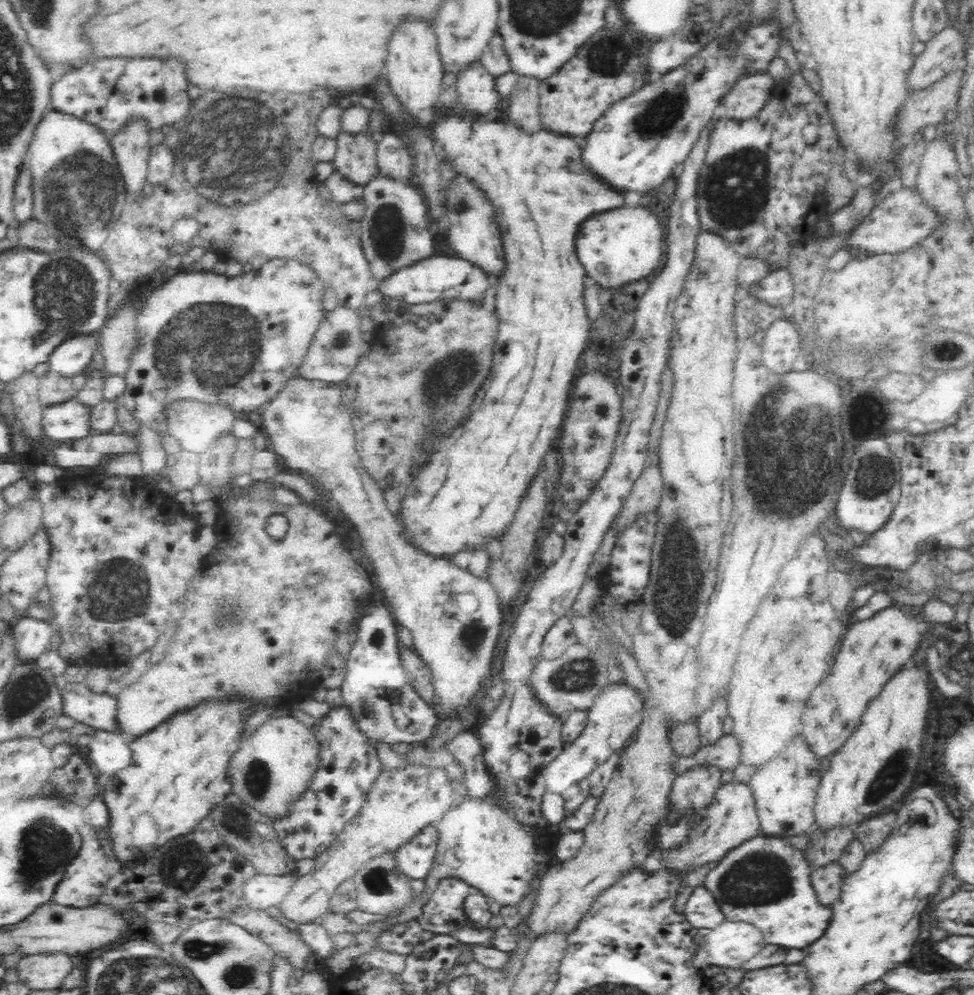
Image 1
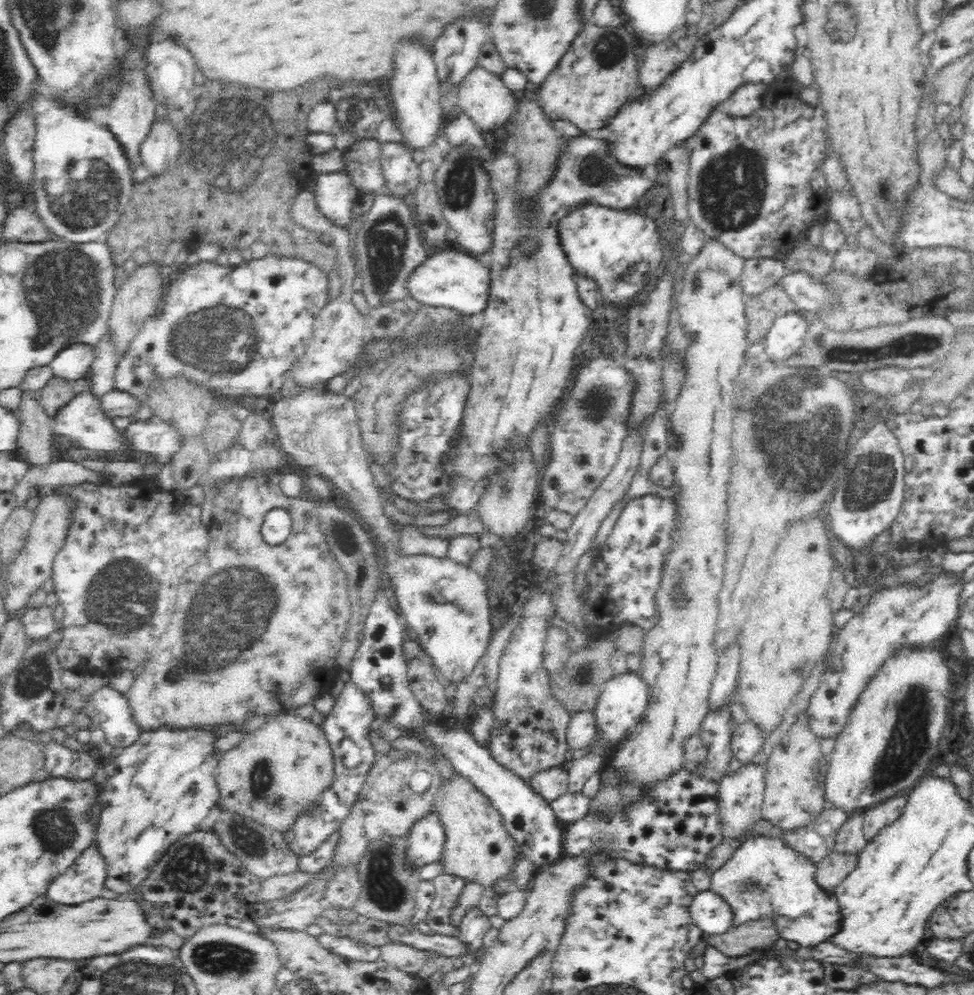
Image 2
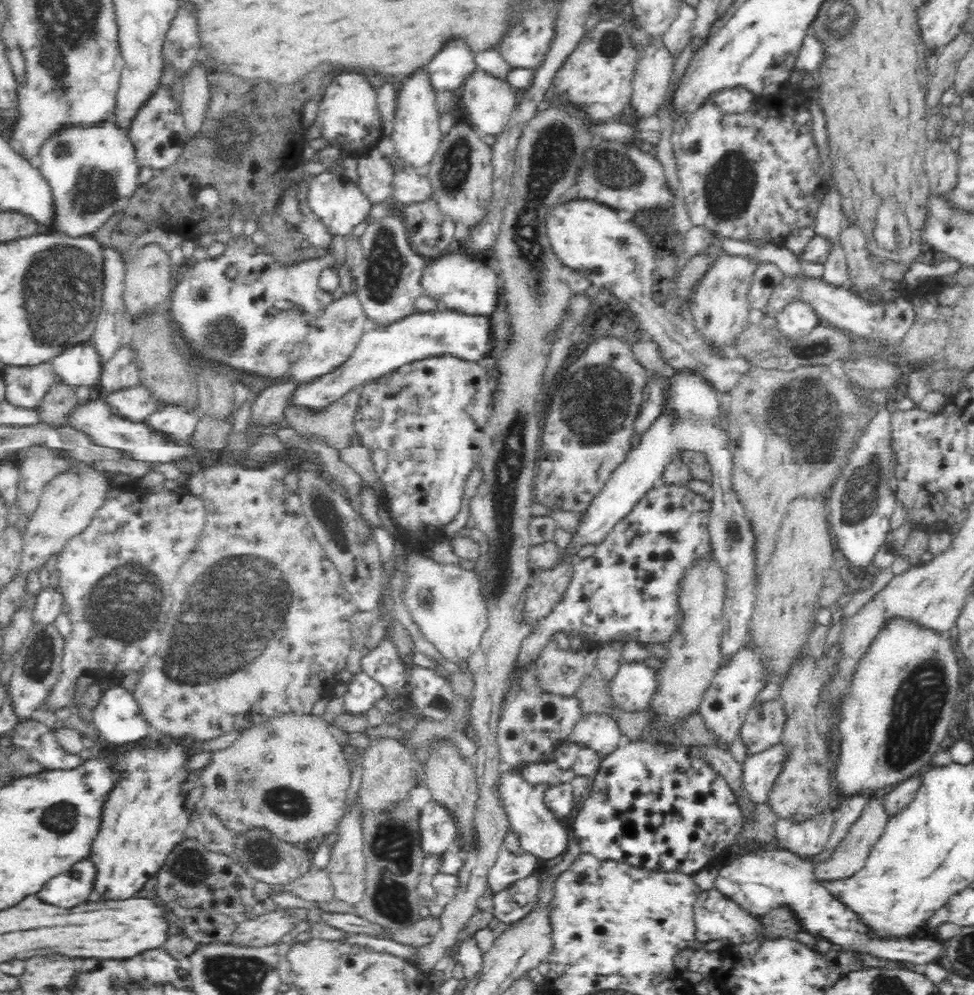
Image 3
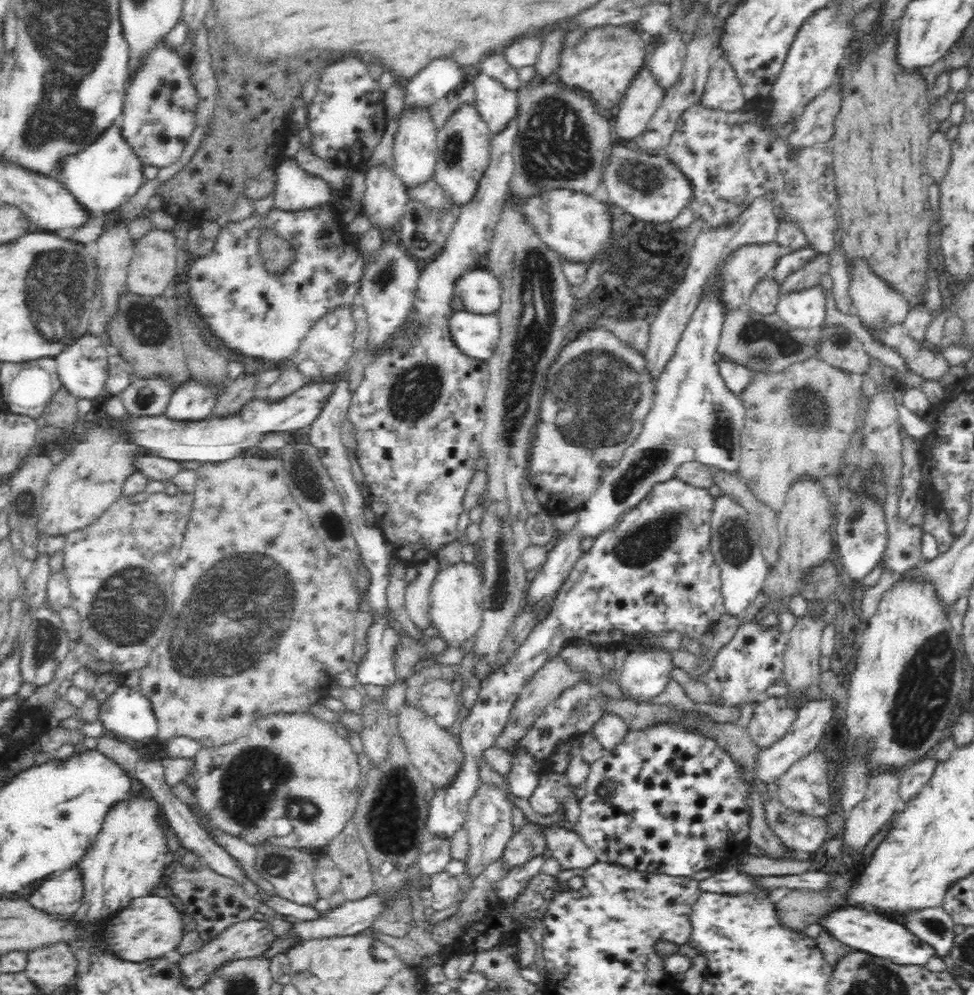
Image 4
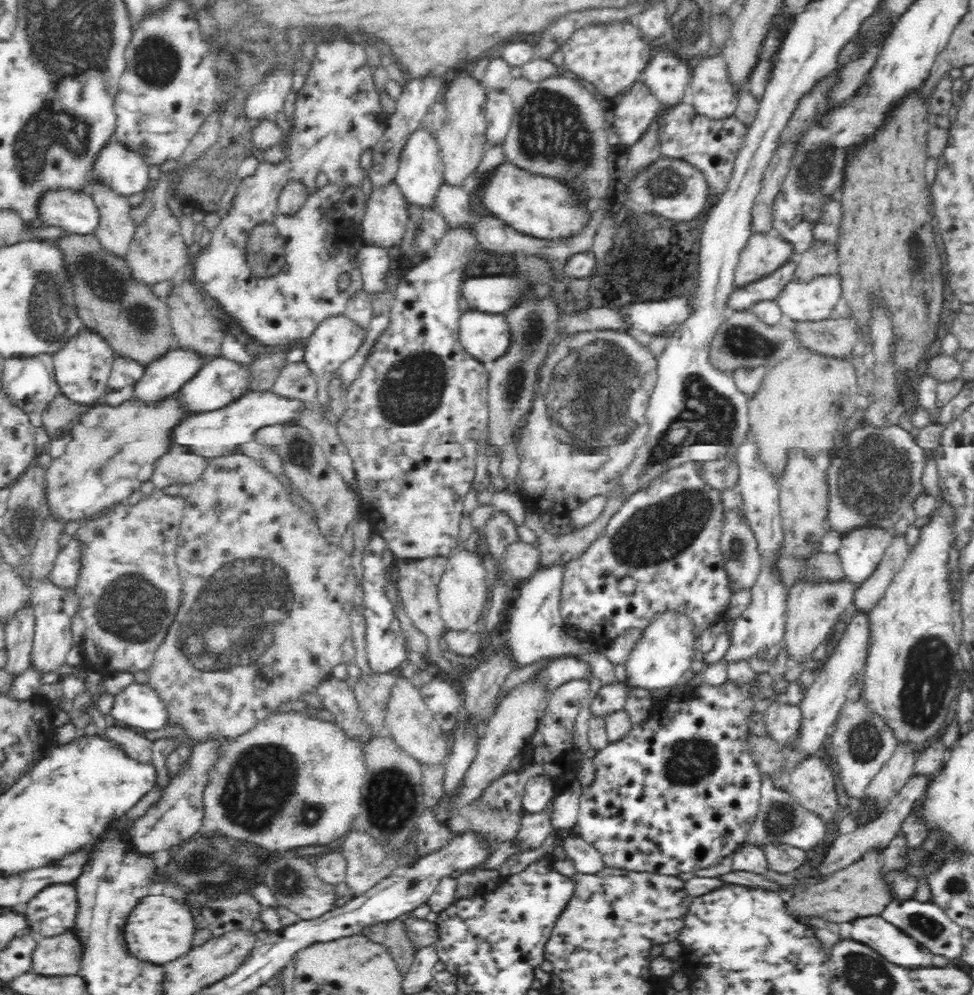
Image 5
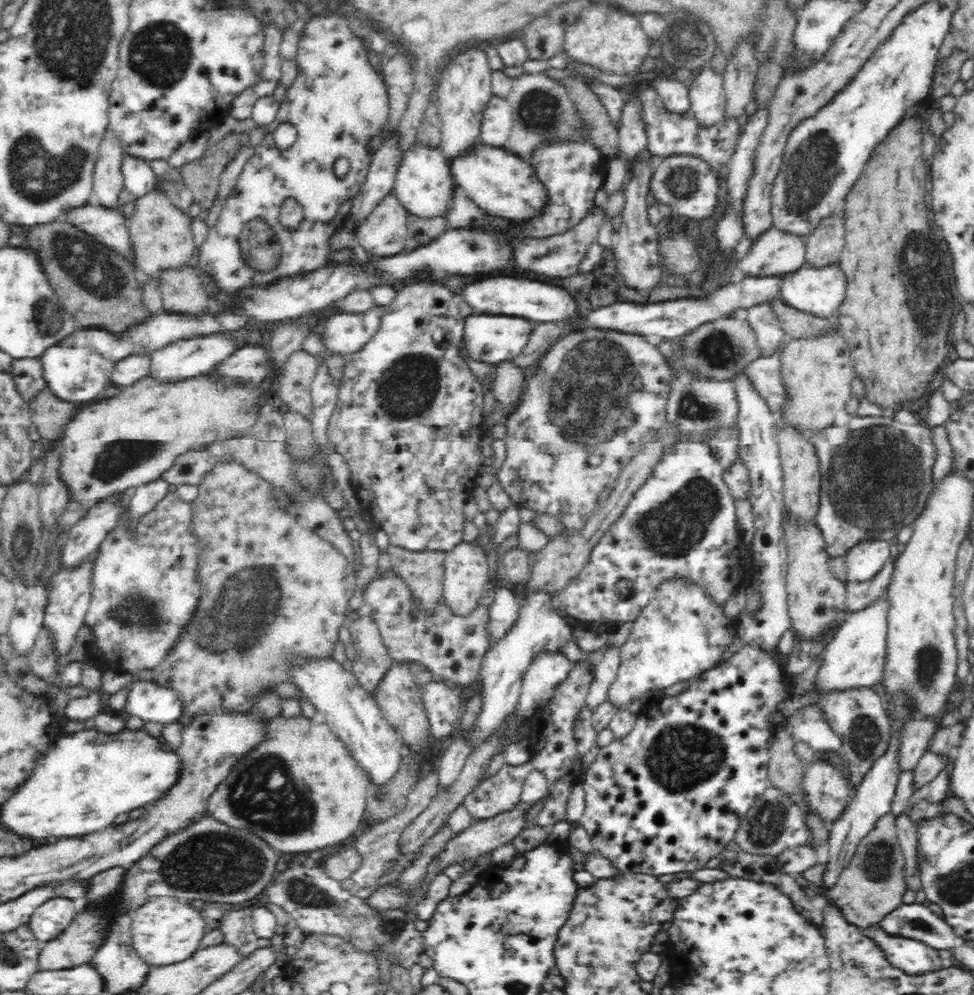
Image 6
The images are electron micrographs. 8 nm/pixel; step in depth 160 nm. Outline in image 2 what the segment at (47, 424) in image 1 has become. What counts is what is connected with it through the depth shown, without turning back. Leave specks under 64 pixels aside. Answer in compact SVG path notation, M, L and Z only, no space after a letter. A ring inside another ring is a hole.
M88 390L75 395L70 402L60 407L56 414L51 417L51 420L54 436L69 442L69 446L88 448L88 450L92 450L94 453L98 451L121 451L132 456L132 453L129 453L127 448L125 448L125 442L121 438L121 430L118 430L113 425L110 418L106 418L99 399Z

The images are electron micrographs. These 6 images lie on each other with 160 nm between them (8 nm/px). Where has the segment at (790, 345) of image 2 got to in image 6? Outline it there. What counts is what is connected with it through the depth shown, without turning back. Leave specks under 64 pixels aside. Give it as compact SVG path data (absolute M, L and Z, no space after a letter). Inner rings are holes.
M804 264L784 278L778 299L797 312L807 312L814 317L831 320L832 316L837 314L840 303L845 297L845 286L844 273L837 264L830 264L824 268L812 268Z

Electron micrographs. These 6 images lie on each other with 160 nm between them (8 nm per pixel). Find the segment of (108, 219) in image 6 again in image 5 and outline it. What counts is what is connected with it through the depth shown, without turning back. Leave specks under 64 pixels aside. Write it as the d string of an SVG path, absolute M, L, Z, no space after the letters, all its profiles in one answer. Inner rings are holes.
M46 189L37 200L35 216L44 226L56 227L68 234L93 234L99 212L85 190Z

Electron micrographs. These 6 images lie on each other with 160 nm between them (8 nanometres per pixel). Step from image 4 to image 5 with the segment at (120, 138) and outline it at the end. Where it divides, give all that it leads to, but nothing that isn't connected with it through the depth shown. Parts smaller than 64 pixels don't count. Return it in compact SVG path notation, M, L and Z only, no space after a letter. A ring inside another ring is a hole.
M112 137L98 152L89 181L84 188L105 186L117 196L132 196L142 192L148 184L149 166L129 148Z

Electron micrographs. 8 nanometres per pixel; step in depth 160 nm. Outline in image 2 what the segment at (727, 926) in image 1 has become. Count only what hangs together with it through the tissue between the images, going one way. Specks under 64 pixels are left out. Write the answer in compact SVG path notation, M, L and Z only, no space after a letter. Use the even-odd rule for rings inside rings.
M748 920L728 927L722 934L708 935L706 943L730 958L738 958L771 947L781 939L778 930L782 930L778 921Z

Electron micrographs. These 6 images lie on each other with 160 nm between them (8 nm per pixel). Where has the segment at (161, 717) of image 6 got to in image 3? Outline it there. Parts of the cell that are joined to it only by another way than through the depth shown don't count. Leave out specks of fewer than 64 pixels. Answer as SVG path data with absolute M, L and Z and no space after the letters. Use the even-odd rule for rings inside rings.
M120 685L101 693L96 708L92 710L91 721L100 736L114 746L140 742L148 734L148 723L140 714L135 698Z

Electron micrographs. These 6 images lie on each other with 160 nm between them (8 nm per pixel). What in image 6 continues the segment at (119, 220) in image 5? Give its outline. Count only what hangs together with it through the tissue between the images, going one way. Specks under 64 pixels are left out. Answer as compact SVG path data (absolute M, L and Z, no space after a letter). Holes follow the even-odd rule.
M107 131L105 140L100 144L99 156L92 174L92 200L95 204L120 210L120 192L125 189L124 179L120 168L124 160L124 150L121 148L120 140Z

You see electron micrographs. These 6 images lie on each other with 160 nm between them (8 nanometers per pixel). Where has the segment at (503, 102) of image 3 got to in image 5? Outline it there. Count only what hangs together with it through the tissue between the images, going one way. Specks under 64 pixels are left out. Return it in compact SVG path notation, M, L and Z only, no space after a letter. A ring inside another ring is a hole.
M486 88L485 118L487 127L487 142L489 147L501 145L506 139L516 110L511 97L504 90Z

